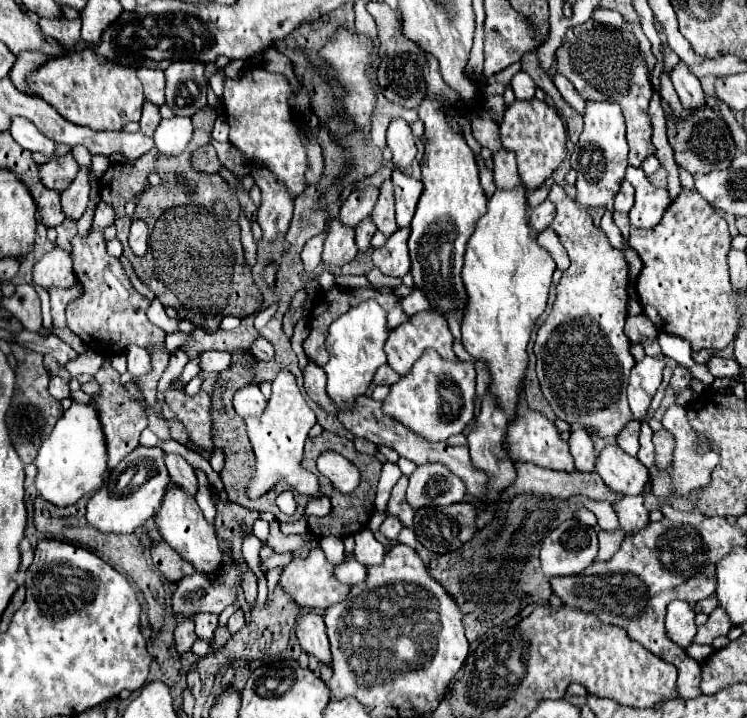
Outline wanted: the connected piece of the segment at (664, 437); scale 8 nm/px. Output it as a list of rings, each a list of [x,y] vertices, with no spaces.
[[[667,429],[655,431],[653,433],[653,445],[655,445],[655,467],[659,471],[669,469],[673,465],[673,449],[675,449],[675,439]]]

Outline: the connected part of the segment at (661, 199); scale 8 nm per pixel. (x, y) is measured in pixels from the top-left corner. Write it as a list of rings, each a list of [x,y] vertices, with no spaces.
[[[631,165],[627,167],[625,179],[635,187],[635,205],[631,207],[631,225],[639,229],[653,229],[661,221],[665,207],[669,207],[671,203],[667,189],[655,189],[647,181],[643,169],[637,169]]]

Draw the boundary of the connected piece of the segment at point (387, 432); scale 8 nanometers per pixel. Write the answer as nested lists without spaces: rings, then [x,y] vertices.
[[[359,397],[357,405],[353,411],[345,411],[345,427],[355,435],[355,437],[363,437],[369,439],[375,445],[385,445],[389,449],[395,449],[401,457],[417,463],[417,465],[427,465],[427,463],[445,463],[457,477],[461,477],[467,485],[467,491],[475,497],[483,497],[485,495],[485,487],[487,487],[487,475],[483,471],[477,471],[471,465],[469,459],[469,451],[467,447],[455,447],[449,443],[429,443],[427,439],[423,439],[421,435],[413,433],[411,429],[407,429],[403,423],[395,421],[393,417],[383,413],[383,401],[375,401],[373,397]]]

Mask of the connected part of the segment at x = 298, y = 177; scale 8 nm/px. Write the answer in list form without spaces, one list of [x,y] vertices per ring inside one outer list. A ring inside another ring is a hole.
[[[255,65],[239,79],[225,79],[223,103],[227,111],[227,123],[231,127],[229,141],[249,163],[259,163],[271,169],[277,179],[287,185],[291,197],[295,199],[305,189],[307,157],[295,125],[295,111],[287,103],[291,95],[293,91],[283,75],[269,73],[261,65]]]

